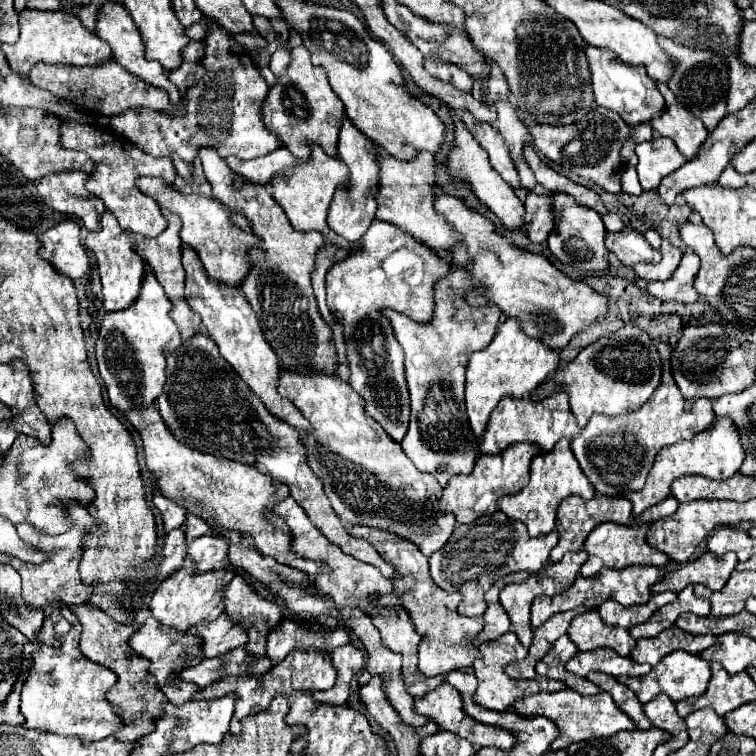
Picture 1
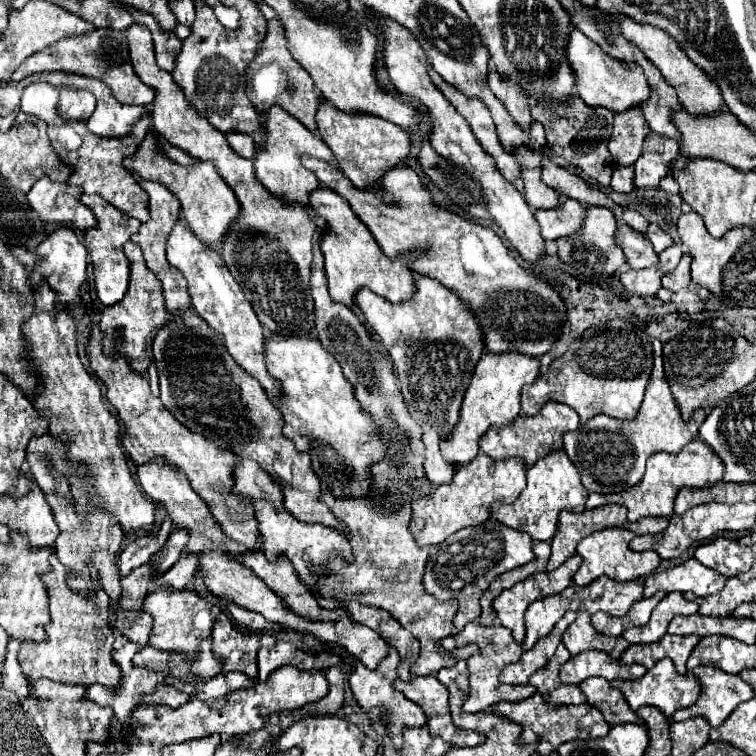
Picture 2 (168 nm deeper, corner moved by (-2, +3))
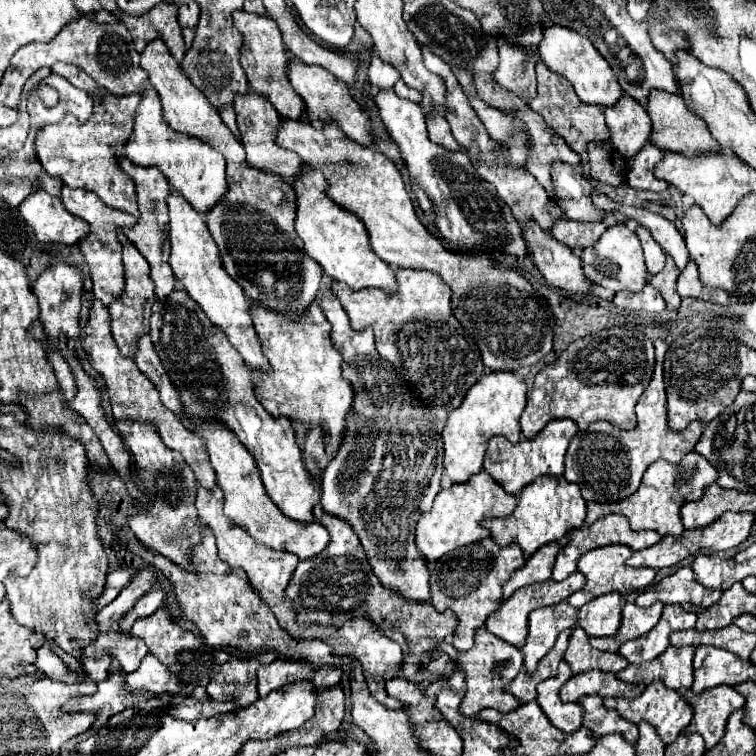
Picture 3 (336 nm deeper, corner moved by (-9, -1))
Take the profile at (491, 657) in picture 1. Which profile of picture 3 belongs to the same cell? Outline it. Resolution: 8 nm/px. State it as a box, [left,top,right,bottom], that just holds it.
[433,628,523,718]

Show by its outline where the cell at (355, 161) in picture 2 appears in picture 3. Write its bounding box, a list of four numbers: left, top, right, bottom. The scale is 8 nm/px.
[287,56,373,147]

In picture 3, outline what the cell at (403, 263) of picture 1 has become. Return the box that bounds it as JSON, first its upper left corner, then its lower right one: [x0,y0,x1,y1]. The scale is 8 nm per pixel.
[293,168,395,292]

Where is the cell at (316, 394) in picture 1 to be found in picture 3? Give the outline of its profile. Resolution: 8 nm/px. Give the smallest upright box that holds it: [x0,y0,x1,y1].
[249,302,353,448]

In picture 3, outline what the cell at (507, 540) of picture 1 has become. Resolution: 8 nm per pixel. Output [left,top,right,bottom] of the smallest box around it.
[431,538,525,652]

